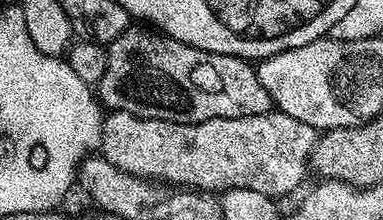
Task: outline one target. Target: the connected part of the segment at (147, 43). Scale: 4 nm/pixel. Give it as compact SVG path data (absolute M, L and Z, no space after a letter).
M138 25L108 44L104 77L96 84L96 95L101 106L111 112L127 111L141 119L159 119L165 123L239 119L245 115L268 115L272 111L268 89L264 89L257 70L247 60L201 51L176 41L171 35Z

